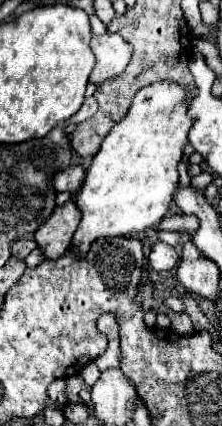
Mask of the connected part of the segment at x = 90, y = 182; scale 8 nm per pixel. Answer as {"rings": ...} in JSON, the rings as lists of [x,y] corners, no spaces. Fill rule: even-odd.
{"rings":[[[173,81],[151,83],[135,95],[125,119],[109,131],[99,153],[93,157],[75,201],[67,201],[63,207],[57,207],[37,229],[35,243],[43,251],[45,259],[53,261],[67,253],[71,237],[75,255],[81,259],[95,239],[131,237],[147,227],[155,227],[165,217],[173,191],[179,185],[177,165],[183,157],[187,133],[193,125],[193,119],[187,117],[187,105],[189,101],[185,99],[185,91]]]}

